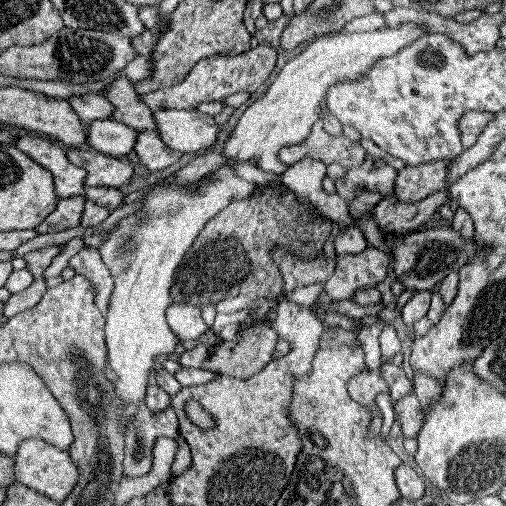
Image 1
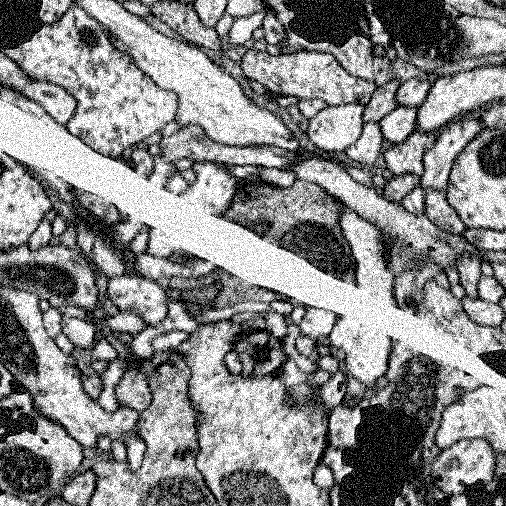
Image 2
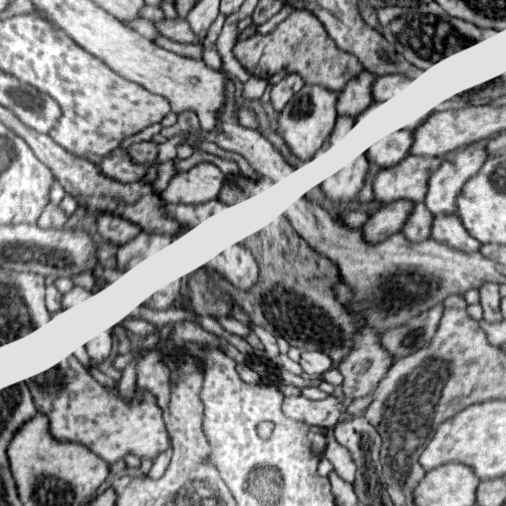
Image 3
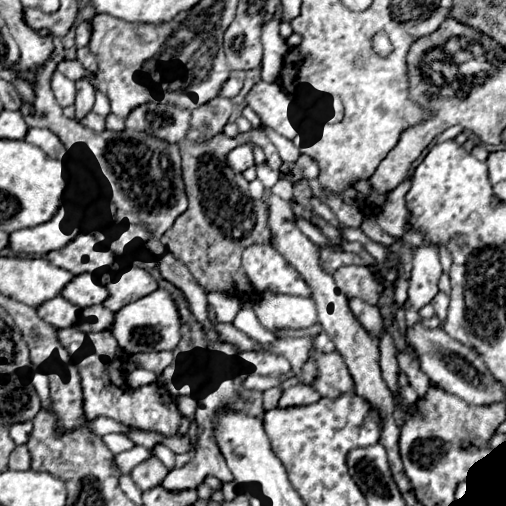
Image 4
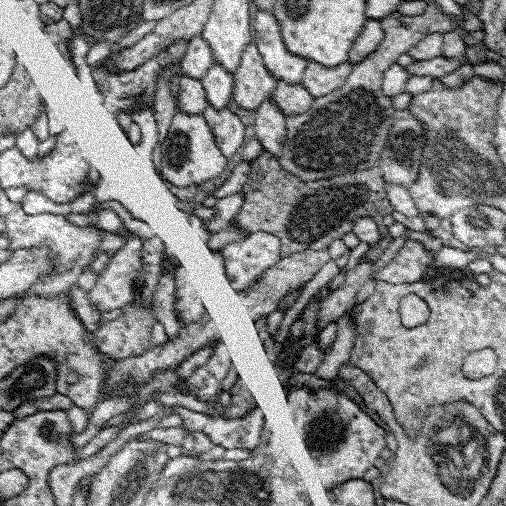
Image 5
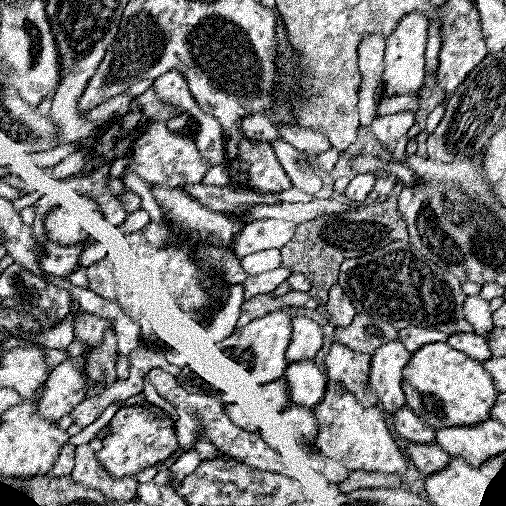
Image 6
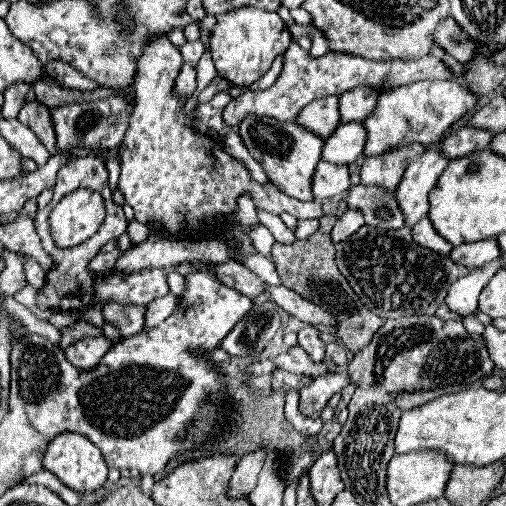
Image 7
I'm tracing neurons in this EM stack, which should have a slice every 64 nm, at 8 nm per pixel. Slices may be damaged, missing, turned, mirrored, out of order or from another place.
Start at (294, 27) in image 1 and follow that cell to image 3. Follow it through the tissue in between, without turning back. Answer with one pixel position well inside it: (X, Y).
(178, 31)

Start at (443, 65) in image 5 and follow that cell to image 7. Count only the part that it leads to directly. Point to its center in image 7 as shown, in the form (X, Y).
(502, 348)

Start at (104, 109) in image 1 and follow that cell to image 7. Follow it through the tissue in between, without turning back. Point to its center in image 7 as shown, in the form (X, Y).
(356, 105)

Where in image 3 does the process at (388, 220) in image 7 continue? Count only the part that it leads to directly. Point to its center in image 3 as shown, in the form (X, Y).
(418, 229)

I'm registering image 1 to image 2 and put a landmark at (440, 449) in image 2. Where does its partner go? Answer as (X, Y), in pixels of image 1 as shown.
(72, 452)

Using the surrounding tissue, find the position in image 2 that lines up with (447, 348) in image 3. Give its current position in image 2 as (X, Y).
(442, 327)

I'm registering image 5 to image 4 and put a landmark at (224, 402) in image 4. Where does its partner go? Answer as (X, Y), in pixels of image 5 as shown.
(85, 241)

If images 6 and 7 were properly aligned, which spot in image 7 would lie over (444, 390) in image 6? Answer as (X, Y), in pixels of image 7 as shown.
(481, 189)

